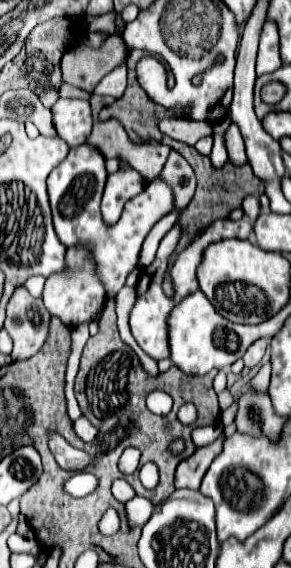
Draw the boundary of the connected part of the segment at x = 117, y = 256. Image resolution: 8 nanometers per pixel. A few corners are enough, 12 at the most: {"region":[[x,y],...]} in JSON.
{"region":[[73,147],[51,171],[53,227],[87,247],[107,297],[139,263],[143,239],[173,209],[149,183],[105,225],[105,159]]}

